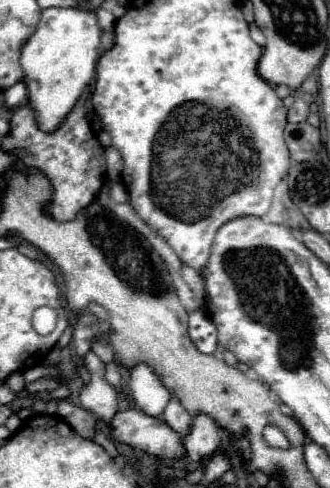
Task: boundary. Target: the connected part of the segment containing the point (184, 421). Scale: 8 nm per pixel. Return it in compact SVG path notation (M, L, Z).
M171 397L161 419L173 429L177 431L179 435L185 435L189 433L189 427L191 427L191 415L185 411L185 407L181 407L181 401L177 397Z

